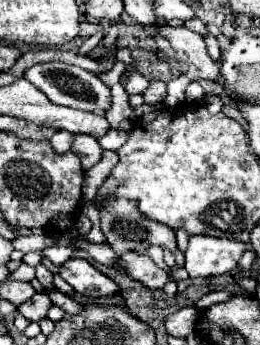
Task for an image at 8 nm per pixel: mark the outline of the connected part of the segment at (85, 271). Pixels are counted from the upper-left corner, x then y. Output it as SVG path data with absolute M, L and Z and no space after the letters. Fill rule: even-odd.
M69 258L59 268L59 274L67 284L73 286L73 290L93 296L93 298L119 292L119 286L111 278L95 270L85 258Z

